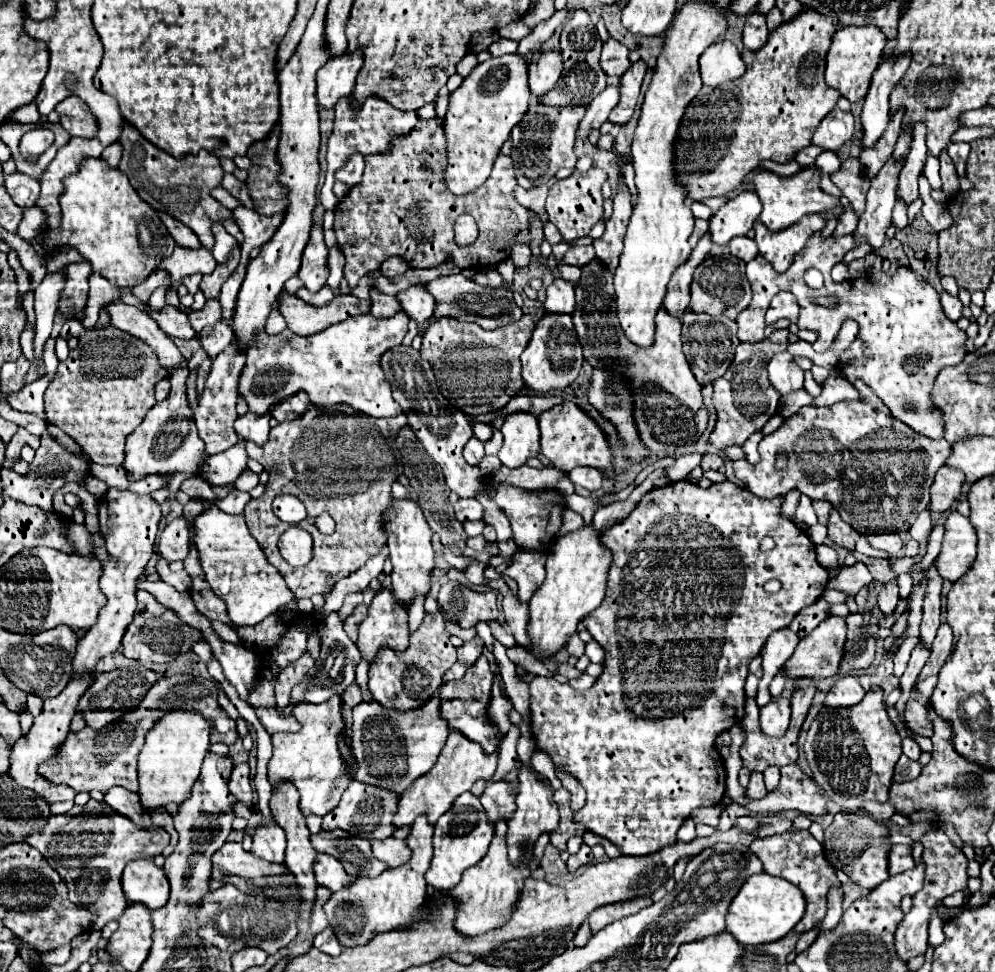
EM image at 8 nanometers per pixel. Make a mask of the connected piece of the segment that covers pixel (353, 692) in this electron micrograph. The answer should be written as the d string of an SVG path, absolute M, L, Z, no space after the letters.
M351 684L343 694L341 694L341 700L343 702L343 718L347 729L352 726L352 710L361 702L361 690L357 684Z

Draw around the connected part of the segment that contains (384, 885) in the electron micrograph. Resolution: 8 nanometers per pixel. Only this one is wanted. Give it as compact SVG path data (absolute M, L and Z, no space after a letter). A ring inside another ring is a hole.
M419 816L413 822L411 836L407 838L409 848L413 850L413 858L405 866L391 868L377 878L363 876L355 880L349 888L343 888L329 898L329 902L323 908L325 908L331 928L335 930L337 940L343 946L361 946L361 944L367 944L367 940L373 940L375 934L411 928L415 912L427 900L425 872L429 868L429 860L433 854L431 836L433 836L431 824L427 822L425 816ZM349 914L355 914L355 916L349 916Z

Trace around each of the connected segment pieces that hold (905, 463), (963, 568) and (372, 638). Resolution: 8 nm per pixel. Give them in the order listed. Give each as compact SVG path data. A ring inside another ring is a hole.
M857 382L857 390L861 392L861 400L857 402L843 400L827 408L801 408L799 414L785 420L773 434L763 436L763 440L759 442L759 464L751 465L744 459L735 461L735 476L745 482L747 490L759 498L771 500L777 496L785 496L789 490L799 490L811 500L827 500L859 534L907 532L919 512L927 508L929 488L933 484L935 472L949 458L951 444L947 440L929 440L913 432L909 426L895 422L889 414L889 408L863 382ZM845 451L849 452L849 494L845 492ZM777 452L787 454L785 468L775 466Z
M951 512L945 526L943 546L935 564L945 580L957 582L973 566L977 556L977 534L973 532L969 518L961 516L959 512Z
M381 590L369 604L369 616L359 624L357 648L363 660L373 662L379 648L391 648L403 652L409 646L407 612L397 604L395 596Z

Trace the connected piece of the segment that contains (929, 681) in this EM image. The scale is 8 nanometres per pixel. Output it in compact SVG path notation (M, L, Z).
M930 676L925 680L919 681L916 694L919 696L931 697L935 686L937 685L938 677Z

